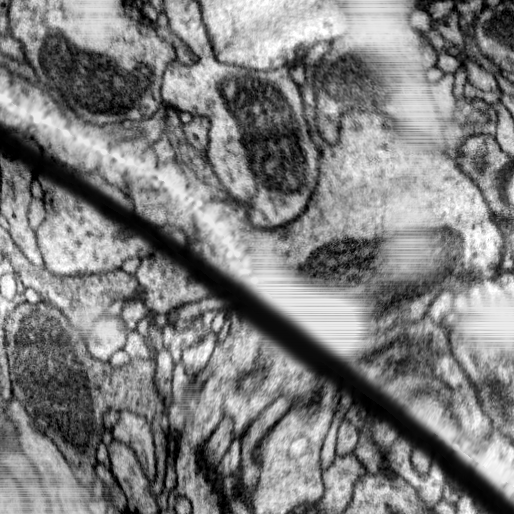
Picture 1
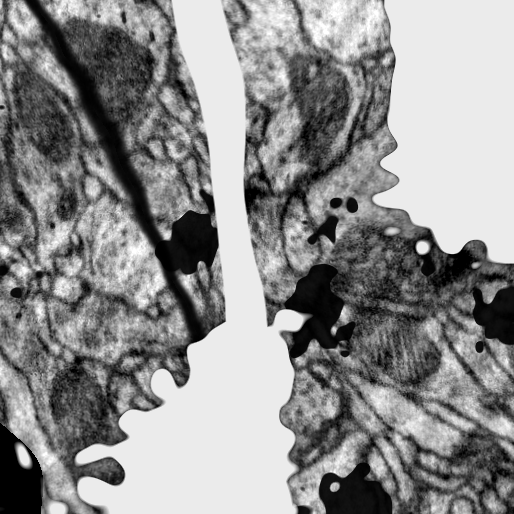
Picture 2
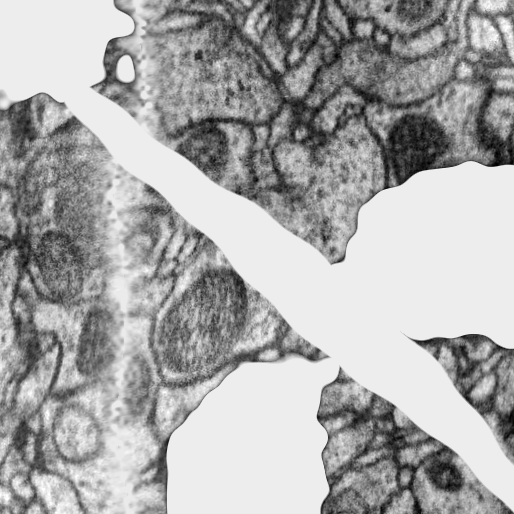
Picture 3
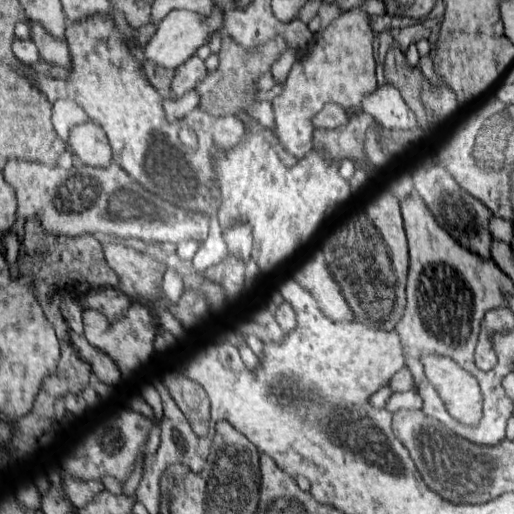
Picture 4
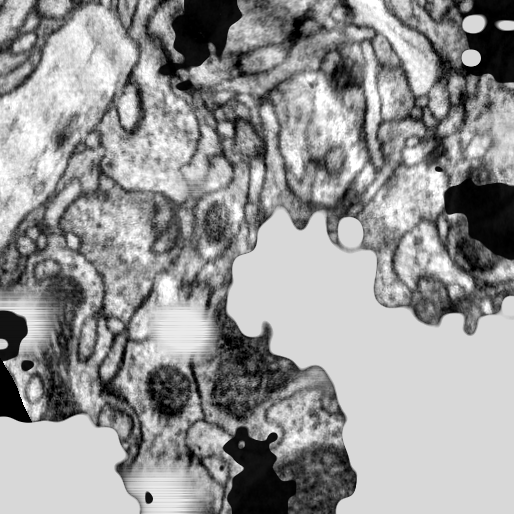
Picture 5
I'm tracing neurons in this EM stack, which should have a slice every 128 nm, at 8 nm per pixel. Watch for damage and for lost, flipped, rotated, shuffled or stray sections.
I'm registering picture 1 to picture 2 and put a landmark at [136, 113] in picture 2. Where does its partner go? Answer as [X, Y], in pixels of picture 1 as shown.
[130, 125]

